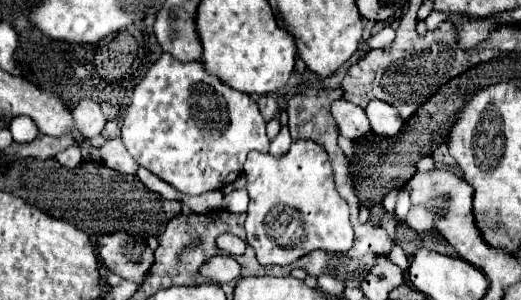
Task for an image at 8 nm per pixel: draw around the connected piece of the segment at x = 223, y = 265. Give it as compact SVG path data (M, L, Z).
M217 255L213 256L202 265L200 272L212 280L216 284L223 284L236 280L241 273L241 267L237 267L237 263L233 263L230 256Z

